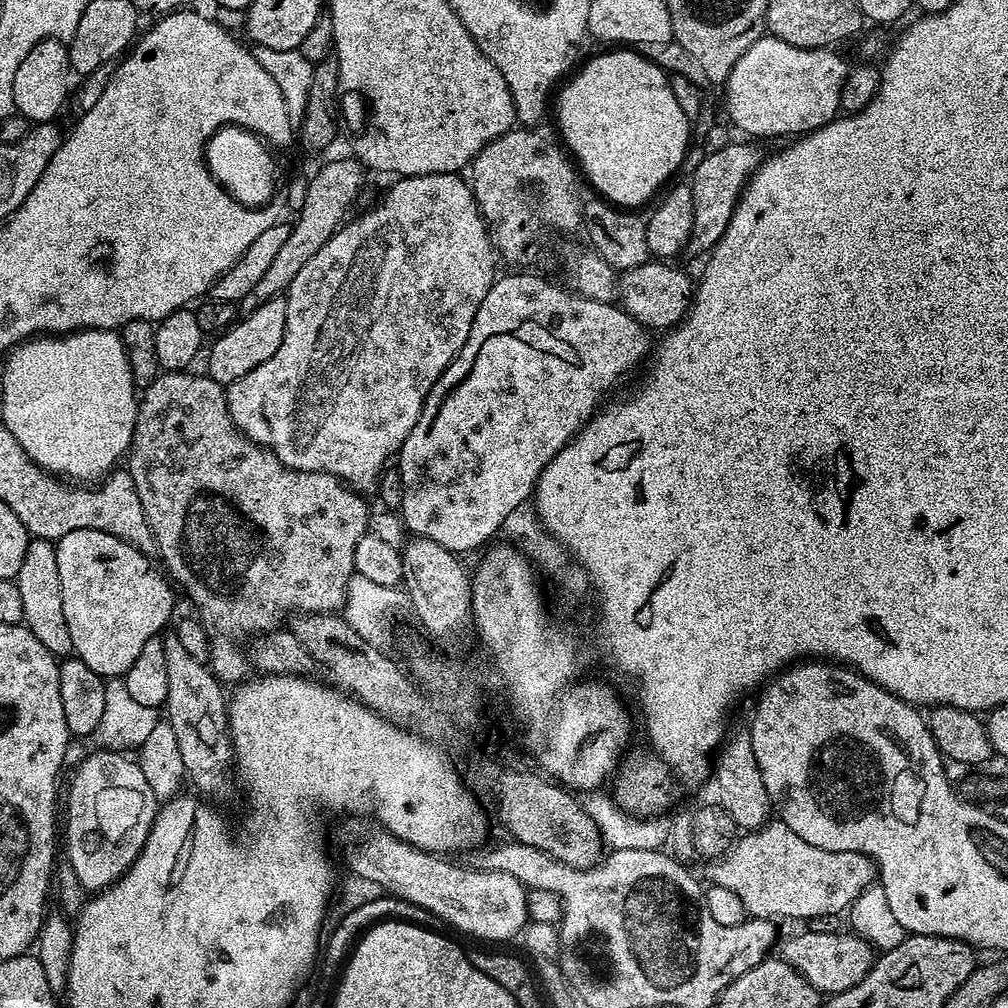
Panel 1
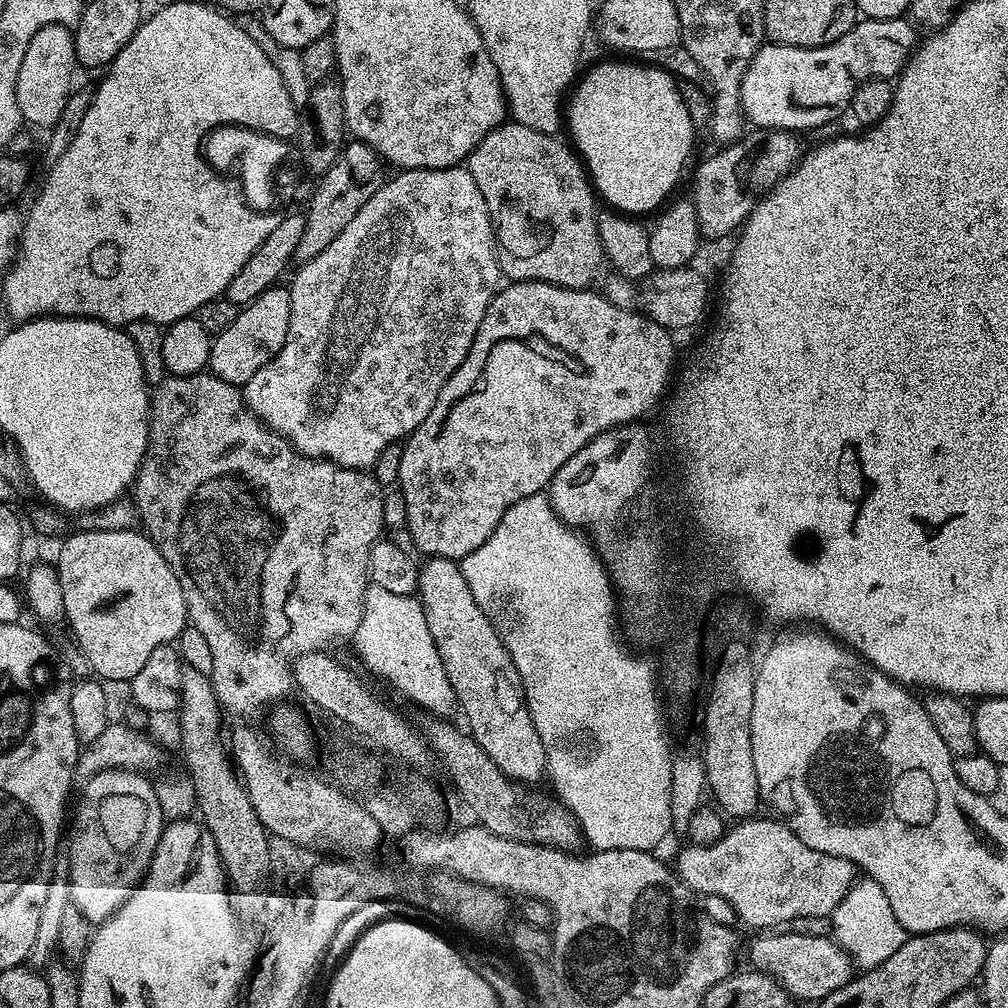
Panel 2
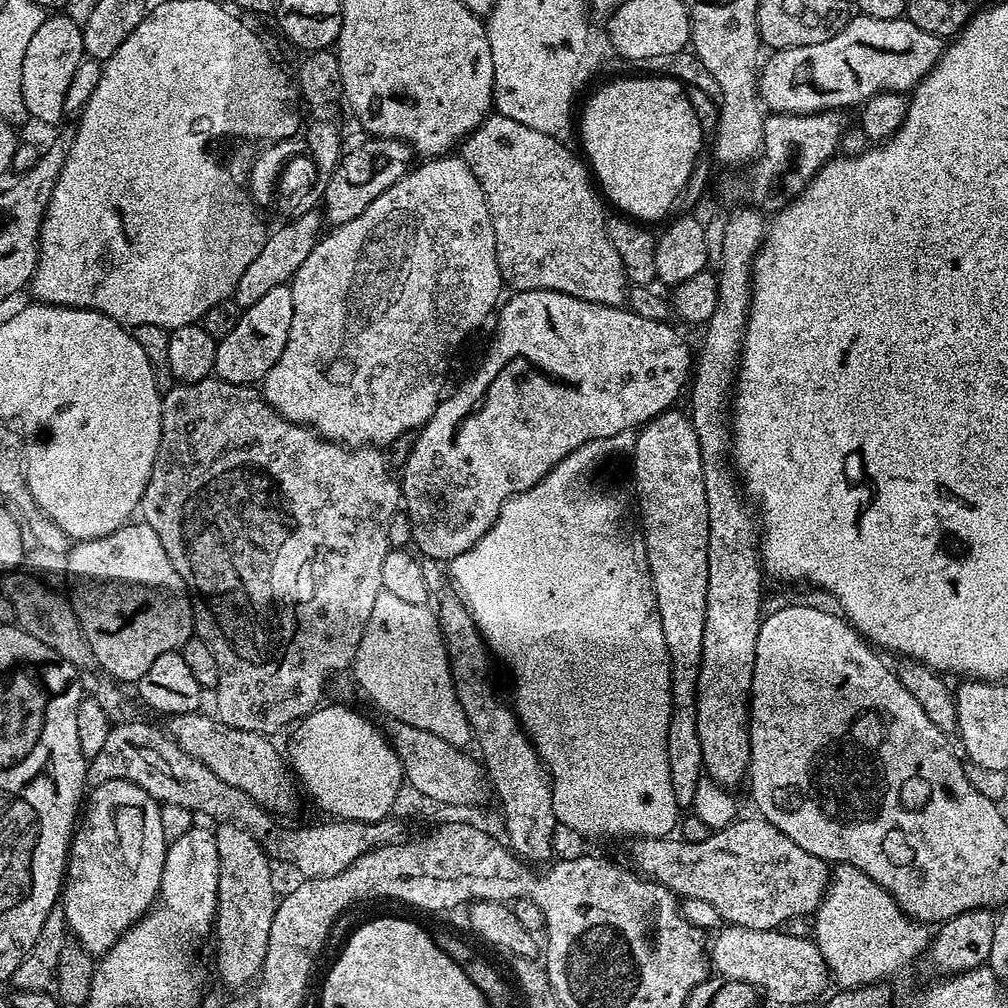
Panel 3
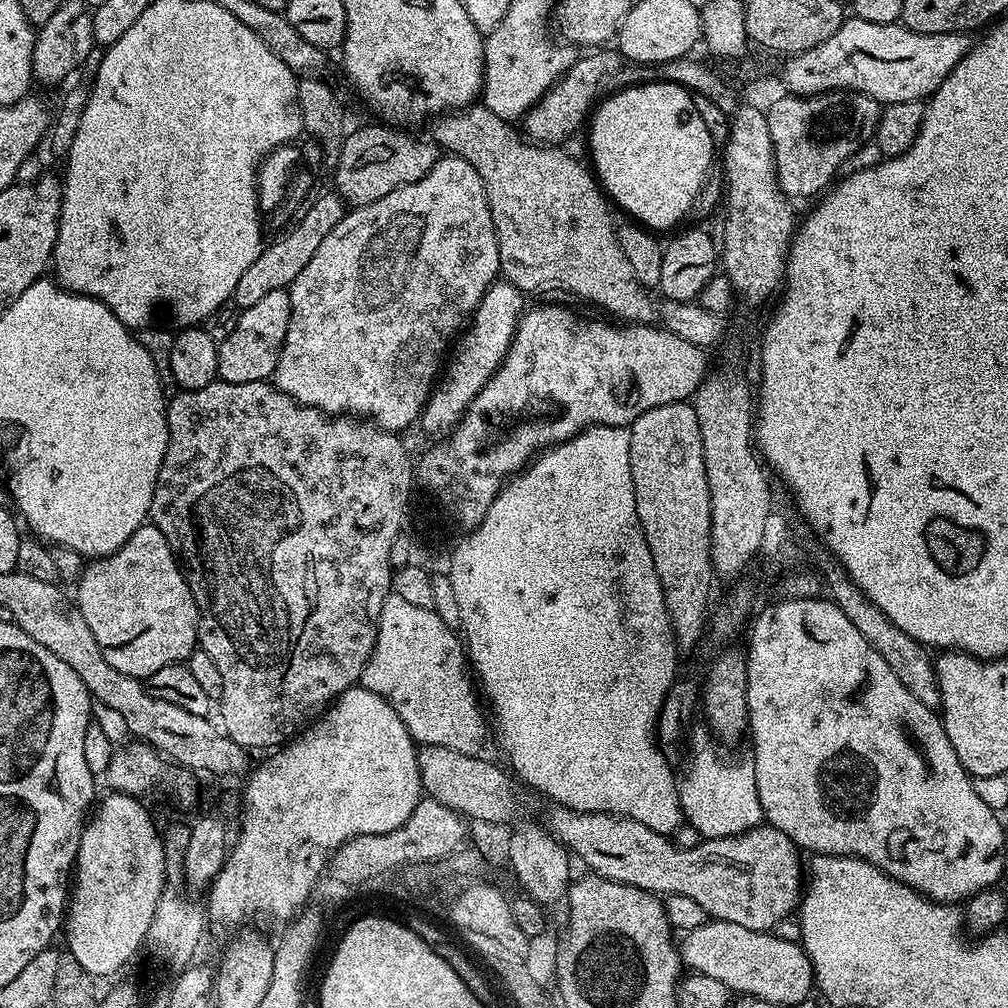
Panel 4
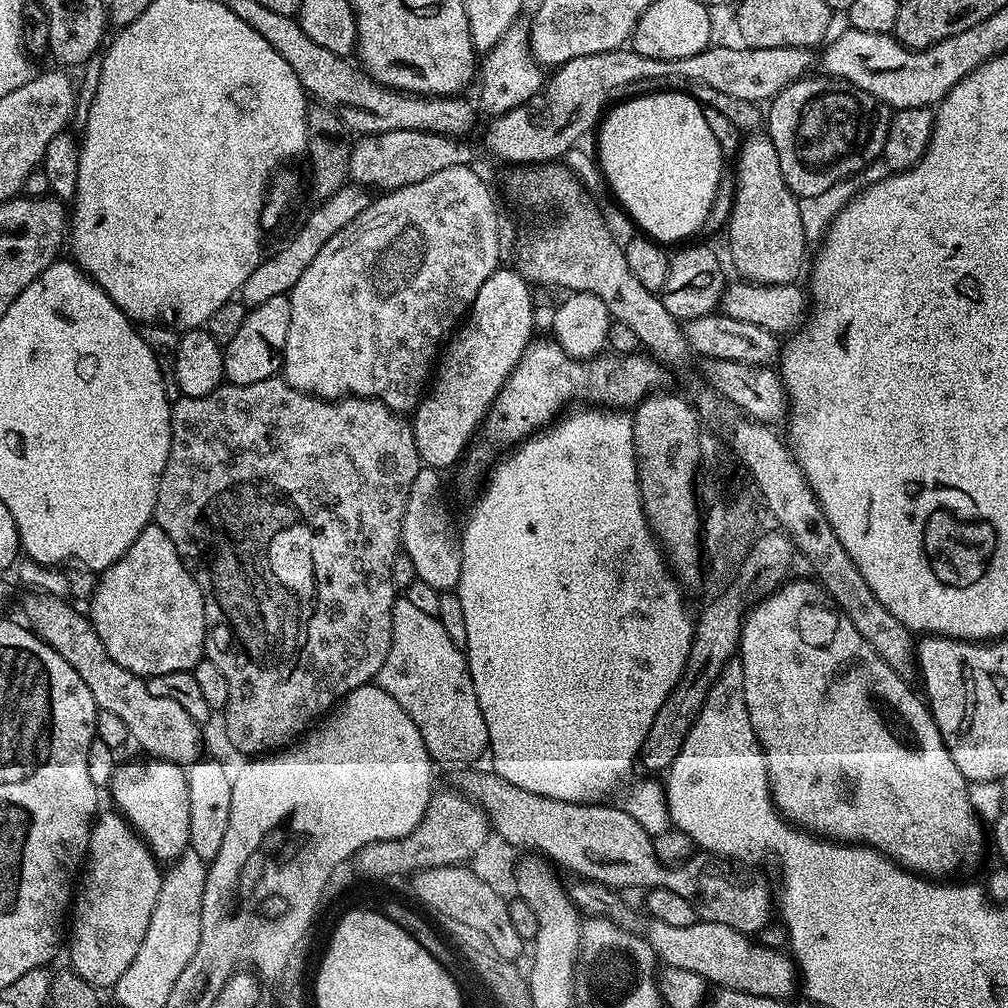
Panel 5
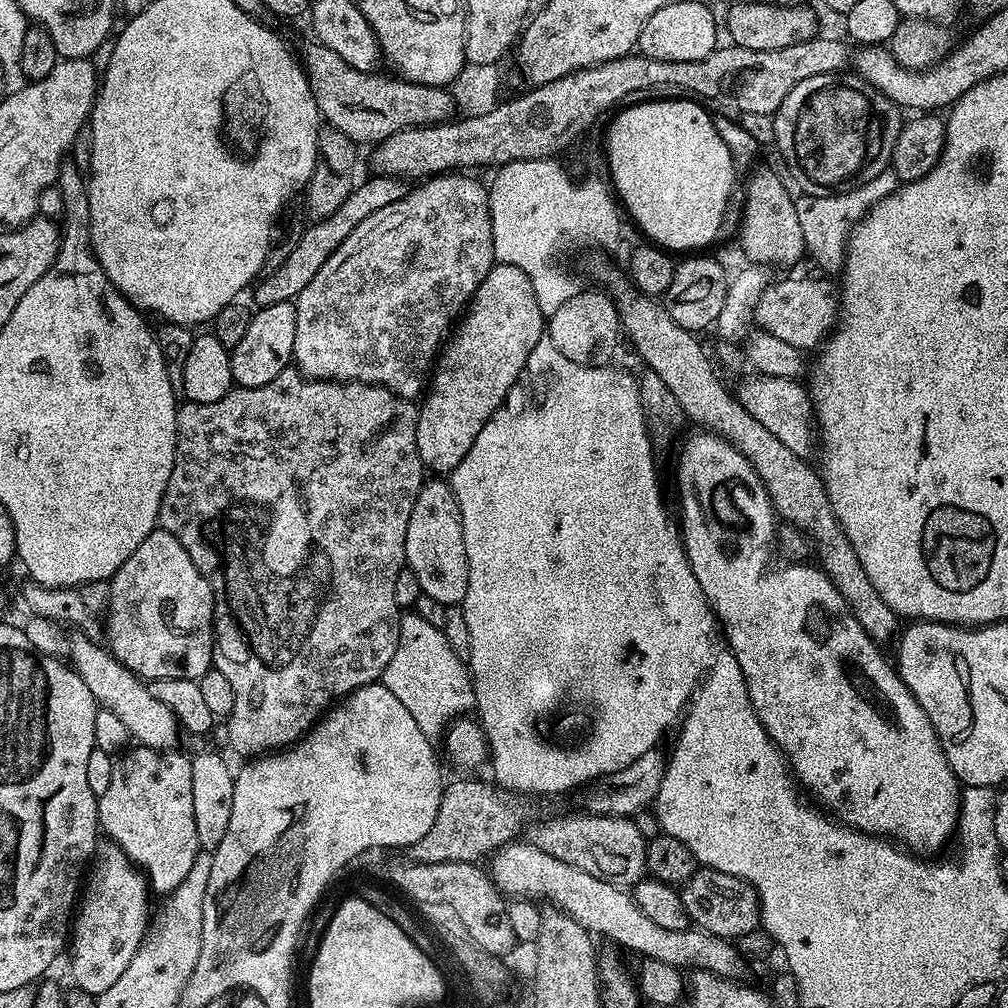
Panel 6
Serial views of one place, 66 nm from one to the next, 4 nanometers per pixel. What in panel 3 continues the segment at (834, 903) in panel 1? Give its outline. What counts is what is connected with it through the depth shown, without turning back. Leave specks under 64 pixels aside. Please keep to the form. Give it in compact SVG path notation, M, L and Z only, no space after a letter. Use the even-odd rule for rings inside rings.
M751 815L715 829L706 842L658 836L633 839L631 863L640 875L656 880L677 897L710 902L728 926L776 930L786 918L812 916L828 895L829 861L814 858L798 842L790 842L763 816Z

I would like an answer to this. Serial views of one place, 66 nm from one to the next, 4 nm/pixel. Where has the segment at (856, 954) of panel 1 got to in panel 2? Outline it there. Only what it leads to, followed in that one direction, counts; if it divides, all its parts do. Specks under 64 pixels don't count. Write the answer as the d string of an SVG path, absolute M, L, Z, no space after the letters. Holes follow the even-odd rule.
M780 930L775 934L760 934L748 948L748 960L757 972L767 972L783 986L797 1001L825 1000L834 990L846 986L853 979L852 957L826 936L803 936L791 930Z

